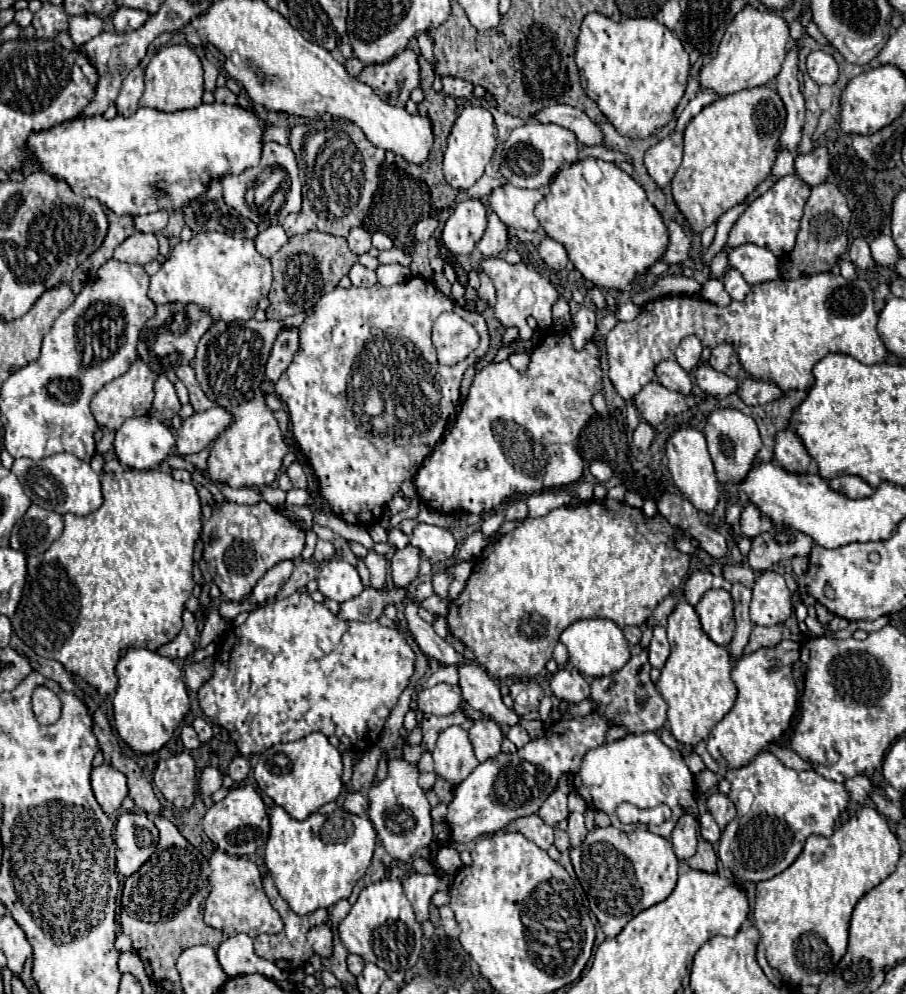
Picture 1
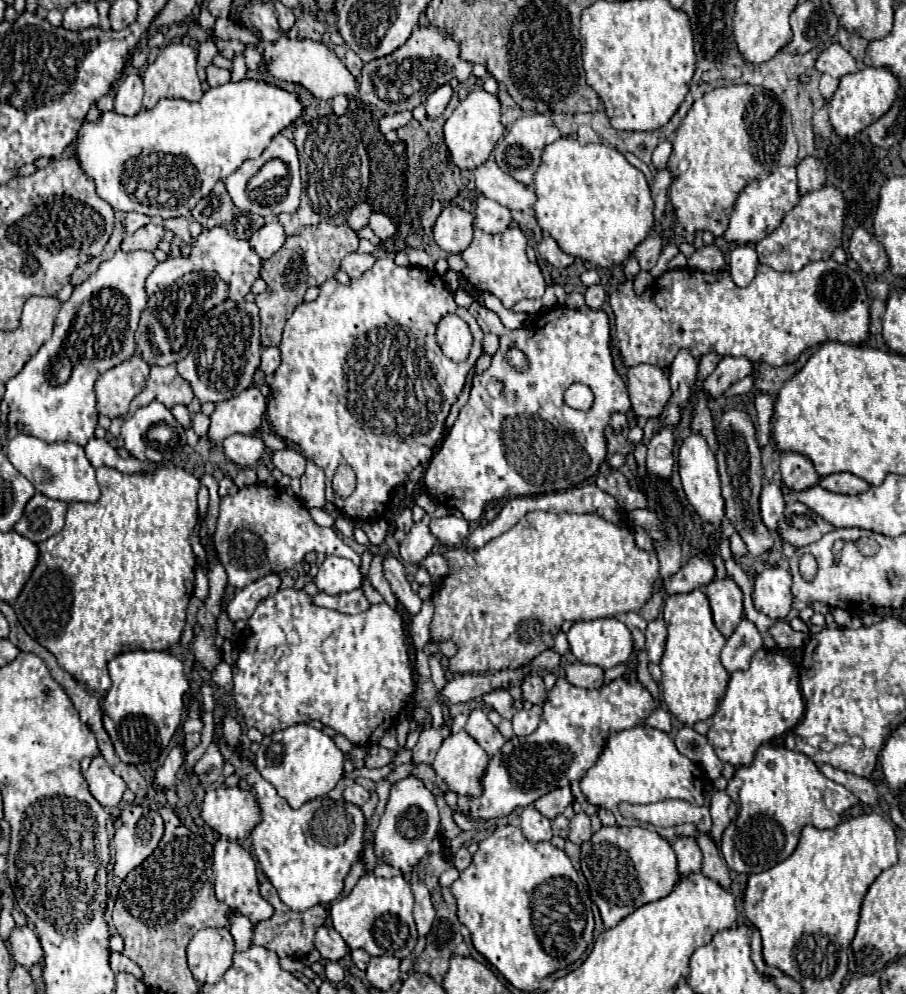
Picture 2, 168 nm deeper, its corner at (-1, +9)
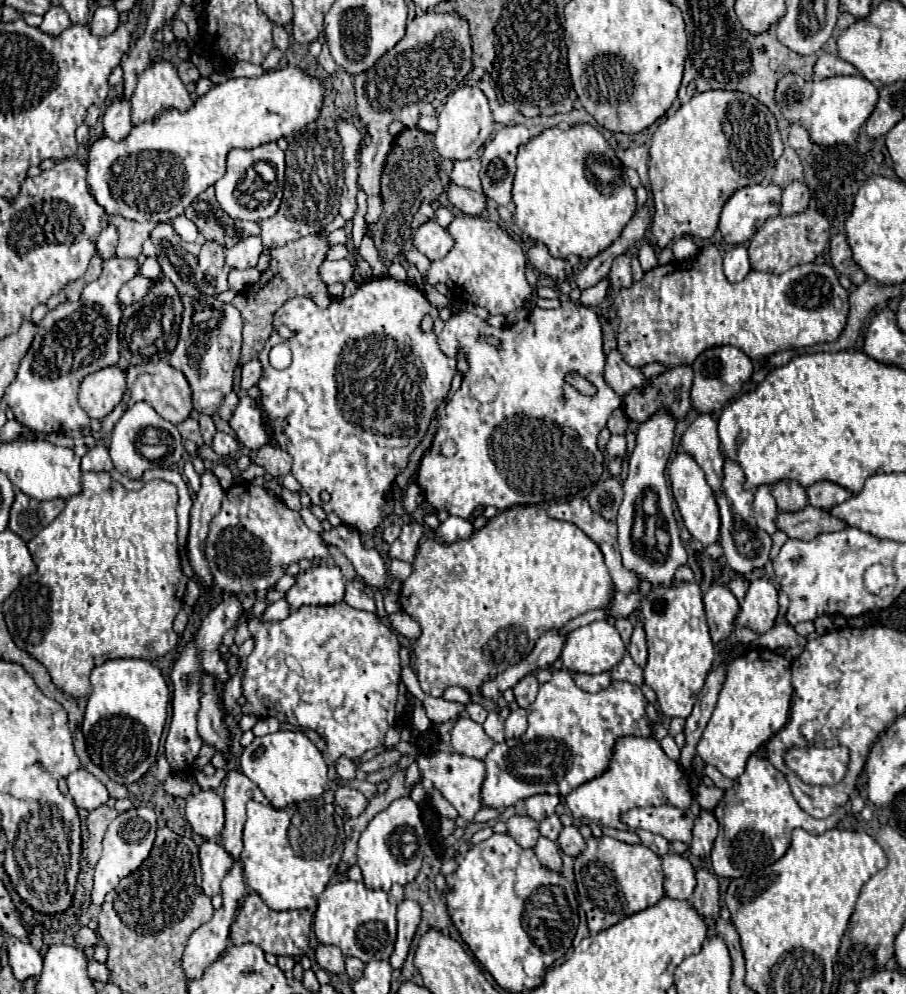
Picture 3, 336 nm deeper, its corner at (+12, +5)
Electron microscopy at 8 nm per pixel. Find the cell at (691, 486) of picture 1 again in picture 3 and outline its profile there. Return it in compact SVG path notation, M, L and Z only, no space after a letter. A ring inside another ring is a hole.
M677 454L675 460L669 466L669 480L671 480L671 490L675 496L675 502L679 506L681 518L685 522L685 528L689 530L689 534L699 540L705 548L719 542L719 508L715 502L715 494L711 490L711 486L705 480L703 470L699 468L699 464L689 456L689 454Z

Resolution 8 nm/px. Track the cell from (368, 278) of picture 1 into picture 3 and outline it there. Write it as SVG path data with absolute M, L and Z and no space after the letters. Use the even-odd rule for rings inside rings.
M325 260L321 266L319 266L319 276L325 284L335 284L335 282L349 282L351 276L353 276L353 262L349 260L335 260L335 262L329 262Z

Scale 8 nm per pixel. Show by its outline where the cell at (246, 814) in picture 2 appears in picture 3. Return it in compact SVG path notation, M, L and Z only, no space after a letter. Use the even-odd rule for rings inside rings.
M201 790L199 794L189 796L185 804L185 818L195 834L207 840L217 840L225 822L223 798L213 790Z

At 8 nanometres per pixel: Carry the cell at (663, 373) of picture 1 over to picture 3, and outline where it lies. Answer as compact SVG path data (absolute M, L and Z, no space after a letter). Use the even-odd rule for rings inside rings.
M699 416L683 434L681 446L695 462L703 468L709 486L721 494L723 492L723 456L719 454L717 422L711 416Z

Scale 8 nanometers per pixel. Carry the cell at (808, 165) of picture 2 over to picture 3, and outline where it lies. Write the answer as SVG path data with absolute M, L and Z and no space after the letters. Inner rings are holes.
M793 182L783 190L783 200L781 200L781 214L791 216L799 214L807 208L809 204L809 188L803 182Z

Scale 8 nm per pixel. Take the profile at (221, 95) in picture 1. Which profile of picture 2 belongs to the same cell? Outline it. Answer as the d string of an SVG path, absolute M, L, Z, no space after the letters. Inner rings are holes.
M210 64L206 68L206 74L208 74L208 84L210 86L222 86L222 84L230 82L230 70L222 70L222 68L214 66L214 64Z

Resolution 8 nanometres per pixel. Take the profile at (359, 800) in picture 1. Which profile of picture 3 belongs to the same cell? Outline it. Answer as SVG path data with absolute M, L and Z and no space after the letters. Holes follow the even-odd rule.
M339 786L335 790L335 802L343 808L343 812L347 816L359 816L365 808L367 808L367 798L355 790L355 788L349 788L349 786Z

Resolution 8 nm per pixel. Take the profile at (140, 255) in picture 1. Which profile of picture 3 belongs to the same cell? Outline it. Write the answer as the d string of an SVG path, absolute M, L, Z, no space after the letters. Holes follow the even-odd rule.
M111 216L109 222L119 232L119 244L117 244L119 258L137 258L141 254L143 242L149 238L149 232L155 228L155 222L135 222L119 216Z

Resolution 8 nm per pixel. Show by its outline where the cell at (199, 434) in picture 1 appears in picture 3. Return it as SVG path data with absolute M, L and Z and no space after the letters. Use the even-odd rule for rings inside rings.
M247 394L241 396L241 400L239 400L229 424L237 432L239 442L245 448L249 448L251 452L257 452L271 438L269 428L265 426L265 420L263 420L263 412L257 406L257 400L249 398Z

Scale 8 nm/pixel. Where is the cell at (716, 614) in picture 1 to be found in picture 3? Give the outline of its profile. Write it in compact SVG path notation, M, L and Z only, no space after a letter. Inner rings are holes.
M711 586L711 590L703 594L703 602L705 602L711 638L715 644L719 644L725 638L729 638L729 634L733 632L735 616L739 612L739 602L727 586Z

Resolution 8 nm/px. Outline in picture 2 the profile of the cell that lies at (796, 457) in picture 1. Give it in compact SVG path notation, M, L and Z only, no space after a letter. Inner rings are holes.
M780 452L780 472L784 484L792 490L806 490L820 480L812 462L798 452Z

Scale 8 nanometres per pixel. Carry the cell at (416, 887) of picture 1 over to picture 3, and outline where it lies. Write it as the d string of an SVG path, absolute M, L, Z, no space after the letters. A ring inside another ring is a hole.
M403 900L397 906L397 942L395 942L395 950L389 956L389 964L395 970L401 970L407 952L409 952L409 944L413 940L413 934L417 930L417 924L421 920L421 906L413 900Z

